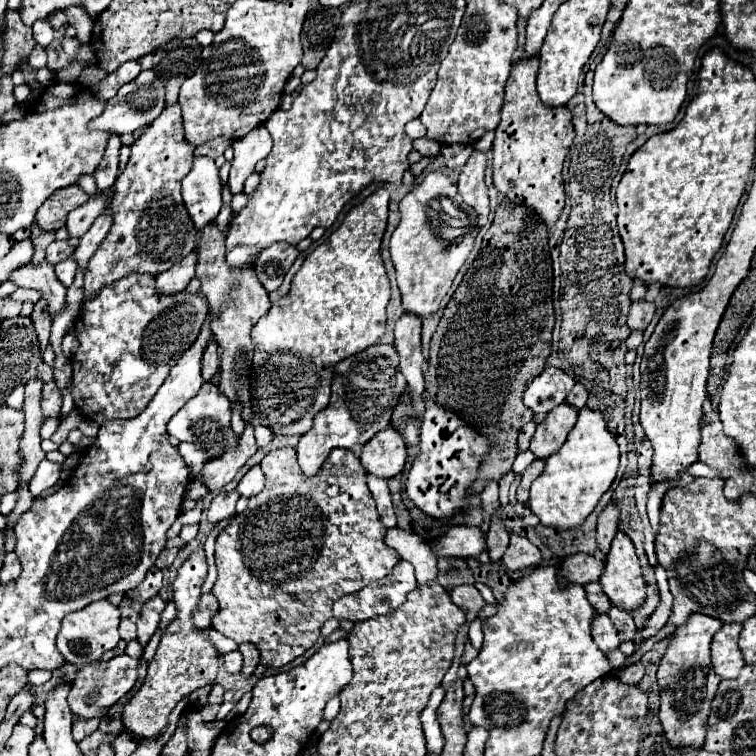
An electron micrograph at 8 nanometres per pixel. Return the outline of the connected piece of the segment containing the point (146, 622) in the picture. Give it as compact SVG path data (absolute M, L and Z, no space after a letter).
M159 594L145 602L145 606L143 606L143 610L141 610L141 616L139 616L139 622L137 622L137 640L139 640L143 646L147 646L147 642L149 642L151 636L155 634L157 622L159 622L159 618L161 618L163 608L165 608L165 602L163 602L163 598L161 598Z

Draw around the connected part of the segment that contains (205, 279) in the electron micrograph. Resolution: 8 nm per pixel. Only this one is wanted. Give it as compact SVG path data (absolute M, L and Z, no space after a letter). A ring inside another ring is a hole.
M209 224L201 230L199 244L199 262L197 262L197 278L201 280L203 296L209 302L209 308L217 312L215 322L211 322L215 342L223 350L221 354L221 370L219 370L219 392L229 398L231 404L241 406L241 418L245 424L253 422L251 394L249 394L249 374L253 368L253 342L251 328L257 324L261 316L271 310L269 294L255 278L253 266L245 266L243 270L231 270L225 264L225 232L221 232L215 224Z

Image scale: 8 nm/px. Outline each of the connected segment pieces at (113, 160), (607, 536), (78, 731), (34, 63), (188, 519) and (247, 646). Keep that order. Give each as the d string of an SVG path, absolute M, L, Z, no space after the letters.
M113 134L109 138L107 150L103 154L103 162L99 164L99 170L95 170L95 180L97 180L97 188L99 192L107 190L107 186L113 186L119 174L119 148L121 148L121 140L117 134Z
M607 504L605 510L601 512L599 520L597 520L597 546L603 554L609 552L611 542L617 534L617 516L619 516L619 508L617 504Z
M75 718L75 722L73 722L73 738L75 738L75 742L81 742L85 736L93 734L97 730L97 726L99 726L97 718L93 718L93 720Z
M35 46L35 48L31 50L31 56L27 58L27 62L29 62L29 66L35 68L35 70L45 68L45 66L47 66L47 54L45 54L45 50L43 50L41 46Z
M201 498L201 500L197 500L196 506L194 509L188 510L186 514L179 515L178 521L182 525L198 523L201 518L203 509L204 509L203 498Z
M245 642L245 644L239 646L239 652L243 654L243 660L245 660L245 662L243 662L243 670L241 670L241 674L251 676L253 670L257 668L257 664L259 664L259 650L257 650L255 644Z

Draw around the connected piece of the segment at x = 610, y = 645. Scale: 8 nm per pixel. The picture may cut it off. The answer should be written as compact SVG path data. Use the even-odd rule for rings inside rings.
M595 614L593 618L593 624L591 624L591 634L593 634L593 640L595 644L605 652L609 654L611 650L615 650L619 646L619 638L617 638L617 630L611 622L611 618L607 614Z

